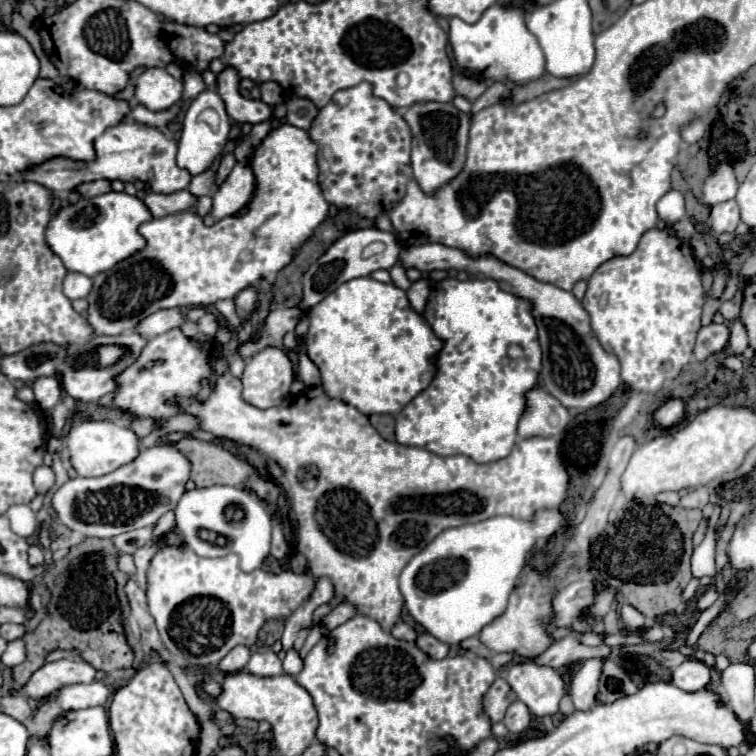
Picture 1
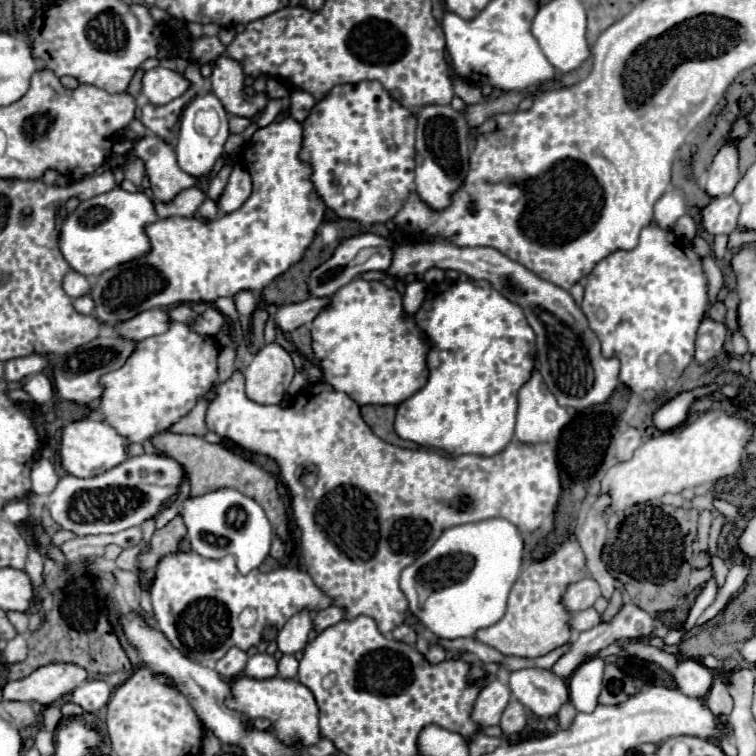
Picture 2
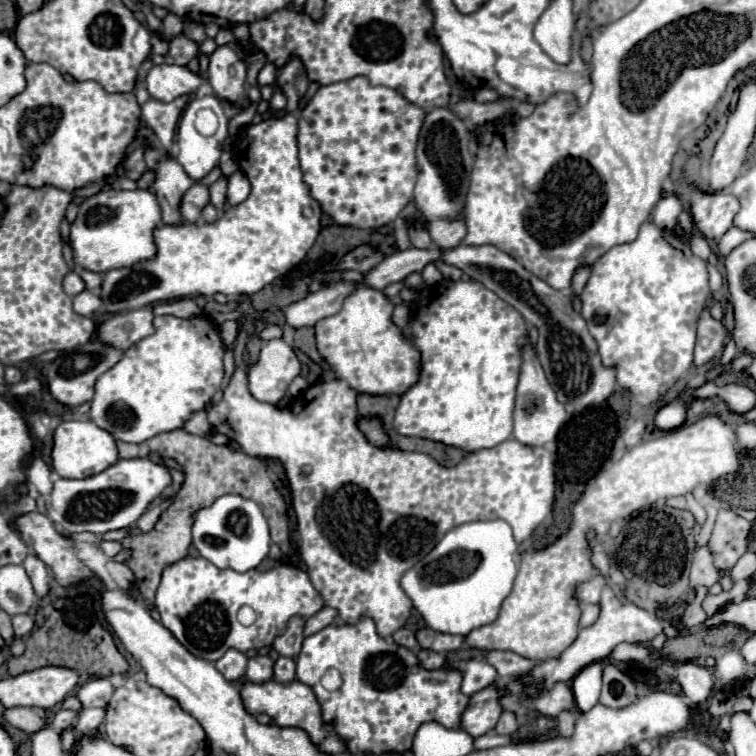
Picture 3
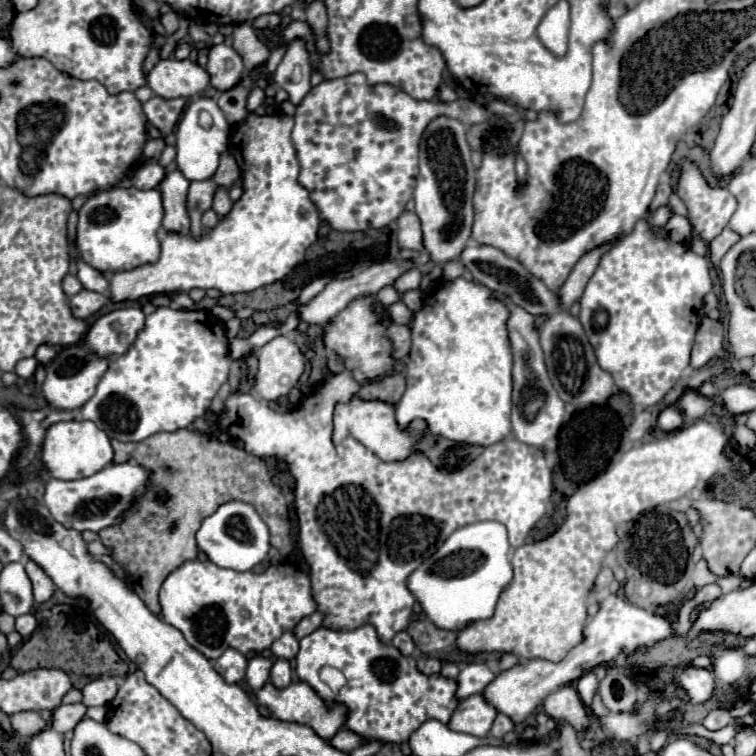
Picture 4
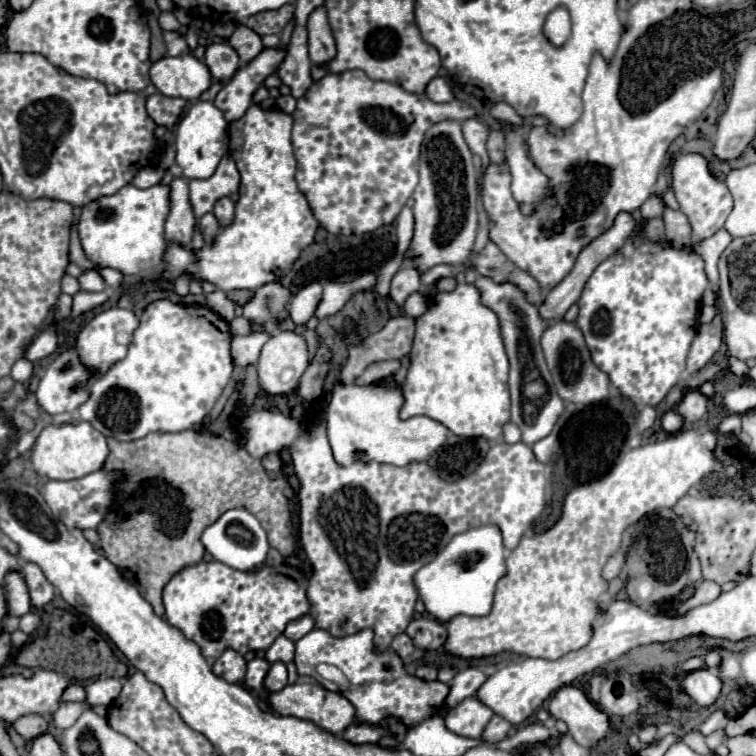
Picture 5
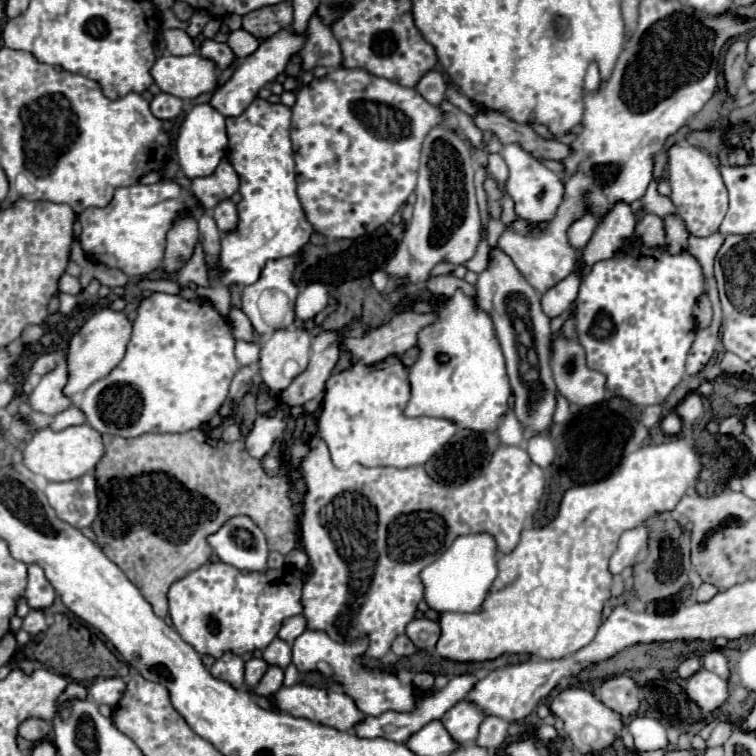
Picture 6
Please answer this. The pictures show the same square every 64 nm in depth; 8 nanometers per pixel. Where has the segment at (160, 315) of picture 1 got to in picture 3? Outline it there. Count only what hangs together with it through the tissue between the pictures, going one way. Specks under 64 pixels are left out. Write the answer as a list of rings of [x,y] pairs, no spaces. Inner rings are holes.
[[[148,306],[114,314],[98,326],[96,338],[112,348],[128,350],[132,344],[136,344],[136,340],[142,340],[148,336],[148,332],[152,332],[152,318],[154,314]]]

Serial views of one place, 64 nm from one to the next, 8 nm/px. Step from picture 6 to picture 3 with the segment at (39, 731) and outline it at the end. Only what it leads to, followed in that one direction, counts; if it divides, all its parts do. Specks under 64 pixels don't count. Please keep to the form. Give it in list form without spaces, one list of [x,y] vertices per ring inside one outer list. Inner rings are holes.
[[[10,708],[4,712],[4,720],[26,734],[34,734],[42,726],[46,726],[46,722],[36,714],[34,708]]]

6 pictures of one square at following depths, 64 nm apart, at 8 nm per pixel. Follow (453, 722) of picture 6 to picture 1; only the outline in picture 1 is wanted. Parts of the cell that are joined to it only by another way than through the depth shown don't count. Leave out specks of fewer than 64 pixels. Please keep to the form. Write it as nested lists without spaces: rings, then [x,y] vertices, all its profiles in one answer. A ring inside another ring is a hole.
[[[496,678],[482,698],[484,714],[490,718],[490,722],[500,722],[504,718],[508,704],[512,704],[512,700],[516,700],[516,694],[508,686],[508,682],[504,678]]]

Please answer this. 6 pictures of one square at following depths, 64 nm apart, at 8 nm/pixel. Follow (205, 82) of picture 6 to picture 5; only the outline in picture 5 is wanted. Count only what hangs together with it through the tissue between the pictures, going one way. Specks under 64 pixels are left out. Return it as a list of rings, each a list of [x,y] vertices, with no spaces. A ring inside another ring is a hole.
[[[182,54],[182,56],[176,56],[176,58],[172,58],[172,56],[160,58],[158,62],[152,64],[150,78],[152,78],[152,84],[158,88],[160,94],[178,96],[178,98],[184,98],[184,100],[196,100],[212,84],[212,74],[208,70],[208,66],[192,54]]]

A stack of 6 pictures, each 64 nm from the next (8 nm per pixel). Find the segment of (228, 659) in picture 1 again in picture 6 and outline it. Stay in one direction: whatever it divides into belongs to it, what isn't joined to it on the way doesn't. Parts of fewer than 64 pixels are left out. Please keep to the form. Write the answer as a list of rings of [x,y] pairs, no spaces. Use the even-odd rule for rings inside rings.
[[[226,652],[222,658],[214,662],[210,674],[222,682],[232,684],[236,690],[244,690],[244,660],[232,652]]]

